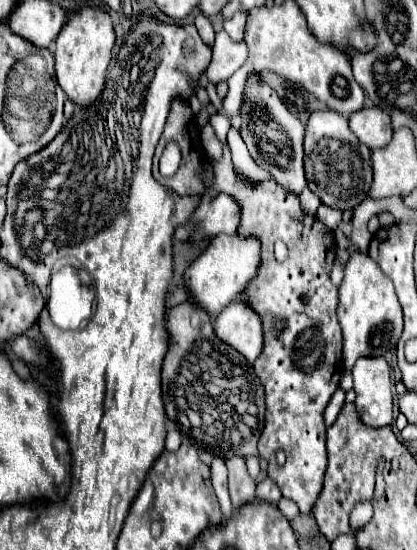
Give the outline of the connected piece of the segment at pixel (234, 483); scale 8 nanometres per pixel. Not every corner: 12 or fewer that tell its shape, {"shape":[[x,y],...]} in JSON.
{"shape":[[233,455],[229,493],[239,509],[255,501],[255,481],[249,477],[243,457]]}

